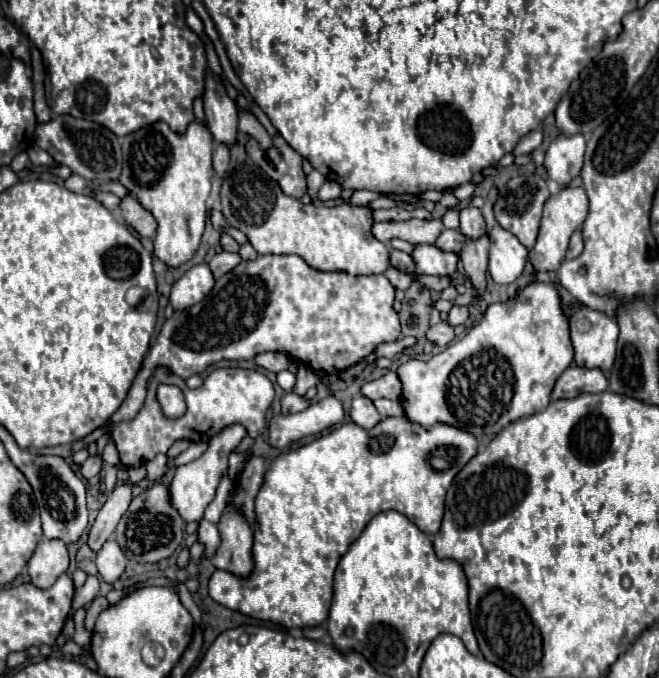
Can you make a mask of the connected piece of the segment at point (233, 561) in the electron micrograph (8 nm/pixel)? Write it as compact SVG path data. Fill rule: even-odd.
M227 507L219 521L221 547L211 563L217 569L225 569L237 577L247 579L253 573L253 531L247 521Z

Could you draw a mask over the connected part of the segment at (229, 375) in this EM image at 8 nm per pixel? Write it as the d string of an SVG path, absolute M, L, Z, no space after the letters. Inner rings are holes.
M157 367L153 377L149 379L149 389L147 389L147 399L143 409L137 413L137 417L133 421L121 421L121 425L117 425L117 429L111 433L115 447L119 451L121 463L125 467L141 467L147 461L151 461L157 453L165 453L175 441L179 439L191 439L191 441L209 441L209 433L211 437L217 435L221 429L233 425L233 423L241 423L247 427L251 437L259 437L265 429L267 429L267 411L273 403L273 385L271 381L257 373L257 371L245 371L245 369L237 369L237 367L229 367L229 369L215 369L211 375L205 377L203 385L197 389L189 389L185 385L185 381L173 373L167 371L167 367ZM159 383L173 383L177 387L181 387L185 401L187 401L187 411L181 419L169 419L163 411L161 405L155 397L157 393L157 385Z

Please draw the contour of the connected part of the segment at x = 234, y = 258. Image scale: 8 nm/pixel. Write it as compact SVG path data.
M219 253L219 255L213 255L213 259L209 261L209 269L211 269L211 273L213 273L213 277L215 279L219 279L219 277L223 277L225 273L229 273L235 265L239 265L241 263L241 257L239 257L239 253Z

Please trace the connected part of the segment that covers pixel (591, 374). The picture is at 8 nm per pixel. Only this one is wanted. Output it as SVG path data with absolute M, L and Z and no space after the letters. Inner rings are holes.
M571 365L565 369L551 391L551 399L573 399L581 393L603 393L609 387L599 369L581 369Z

